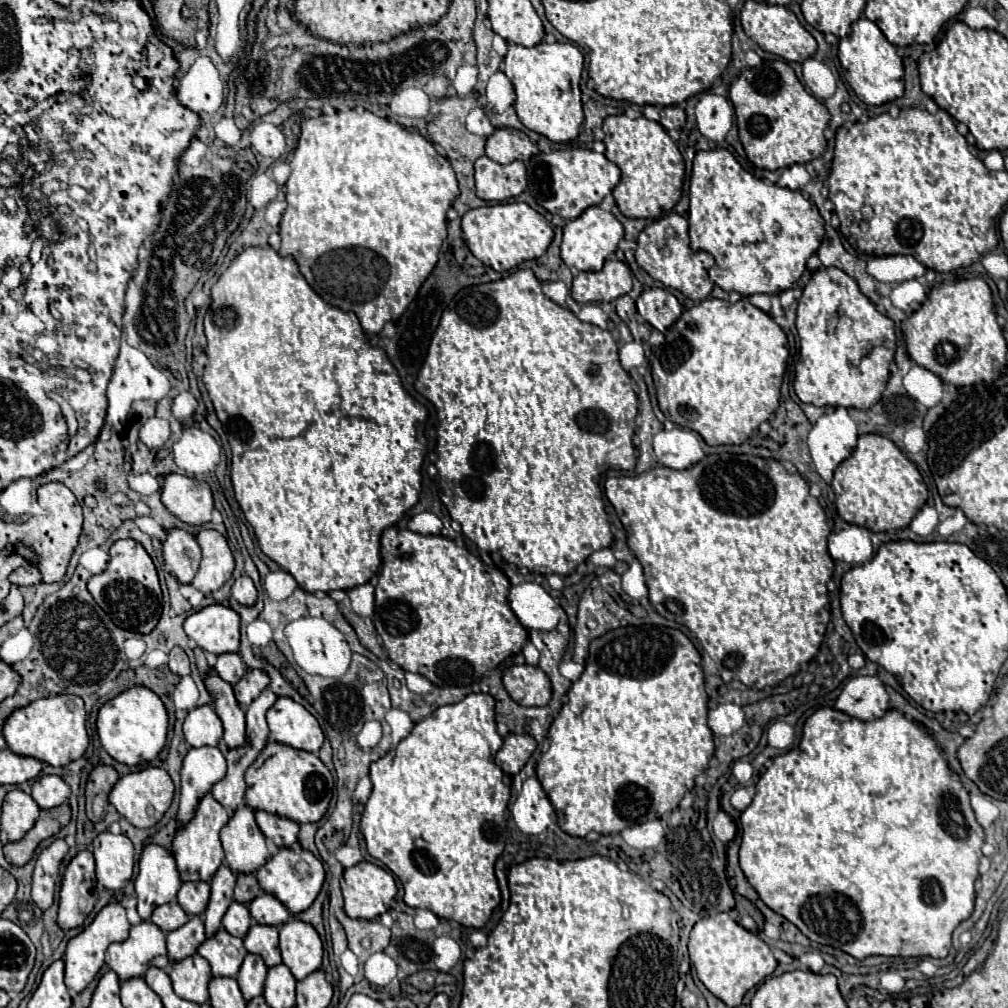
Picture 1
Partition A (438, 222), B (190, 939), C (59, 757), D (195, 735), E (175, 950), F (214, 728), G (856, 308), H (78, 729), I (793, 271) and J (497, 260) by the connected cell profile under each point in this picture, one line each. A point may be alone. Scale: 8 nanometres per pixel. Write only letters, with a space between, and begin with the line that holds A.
A
B E
C H
D F
G
I
J

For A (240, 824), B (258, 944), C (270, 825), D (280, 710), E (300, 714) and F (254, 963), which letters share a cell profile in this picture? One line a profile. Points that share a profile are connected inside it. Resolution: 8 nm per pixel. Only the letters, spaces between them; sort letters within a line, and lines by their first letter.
A
B
C
D E
F

